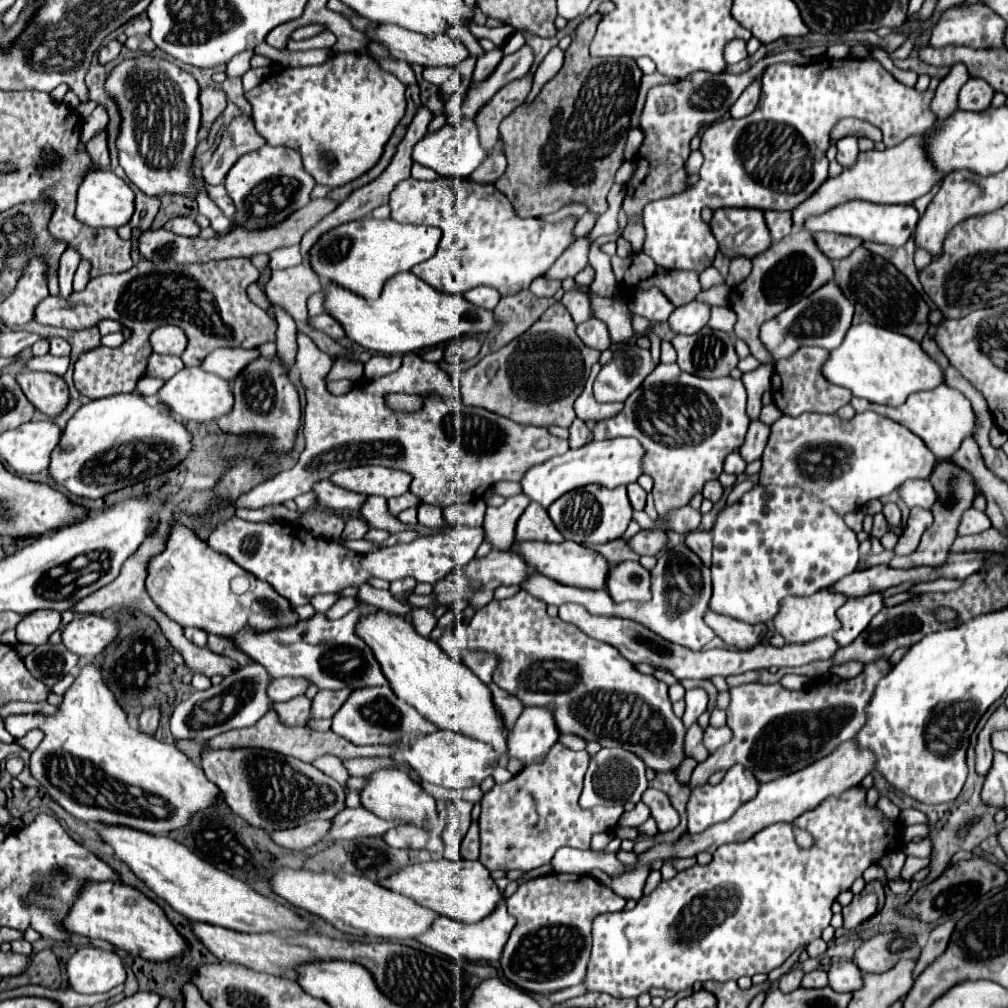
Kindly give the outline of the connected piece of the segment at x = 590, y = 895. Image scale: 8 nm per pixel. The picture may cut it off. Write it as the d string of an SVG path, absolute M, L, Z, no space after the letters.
M549 874L529 880L517 888L513 896L507 898L509 912L517 918L517 924L501 952L501 970L505 978L519 988L535 994L551 994L585 980L587 962L591 956L591 922L595 916L605 912L619 912L625 908L625 898L617 896L611 888L599 884L595 878L583 874Z

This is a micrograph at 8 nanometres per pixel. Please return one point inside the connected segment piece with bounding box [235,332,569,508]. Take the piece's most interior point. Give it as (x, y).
(454, 452)

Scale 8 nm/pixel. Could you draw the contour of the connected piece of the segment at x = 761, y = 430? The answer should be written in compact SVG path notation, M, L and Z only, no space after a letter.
M755 420L749 426L749 432L745 436L745 444L739 448L739 454L747 460L747 462L755 462L761 458L763 448L767 444L767 436L769 436L769 426L765 426L763 422Z

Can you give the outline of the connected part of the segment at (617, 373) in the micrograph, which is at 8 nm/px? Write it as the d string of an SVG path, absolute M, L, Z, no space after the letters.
M623 344L613 350L611 364L601 368L593 396L597 402L625 402L627 396L641 386L649 372L653 372L651 352Z

